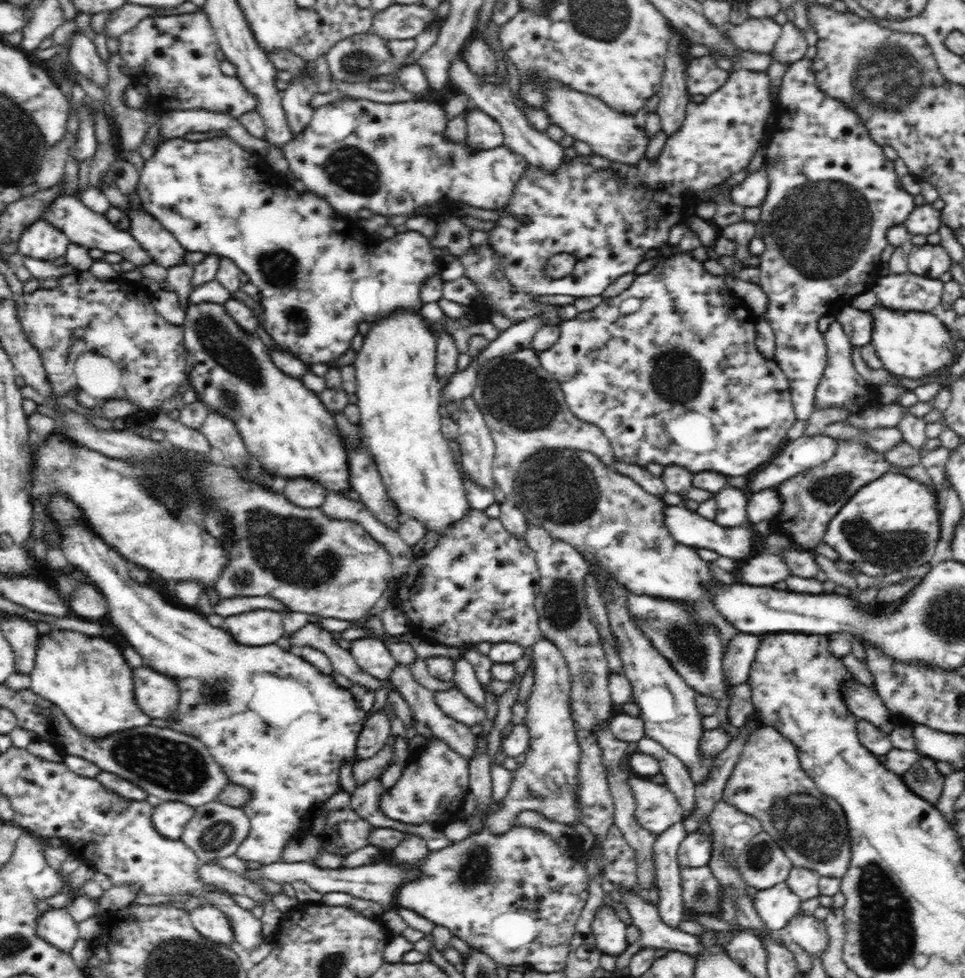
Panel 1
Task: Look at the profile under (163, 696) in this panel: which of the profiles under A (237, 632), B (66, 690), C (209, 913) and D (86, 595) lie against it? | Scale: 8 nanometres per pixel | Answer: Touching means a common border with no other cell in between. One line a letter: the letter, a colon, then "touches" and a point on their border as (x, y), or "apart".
A: apart
B: touches (136, 698)
C: apart
D: apart

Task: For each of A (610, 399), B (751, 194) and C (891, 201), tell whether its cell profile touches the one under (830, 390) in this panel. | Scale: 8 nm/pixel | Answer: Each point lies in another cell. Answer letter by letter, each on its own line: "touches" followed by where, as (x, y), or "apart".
A: apart
B: apart
C: touches (821, 374)

